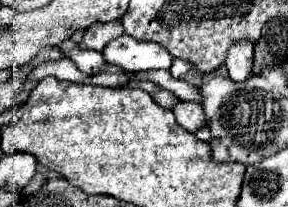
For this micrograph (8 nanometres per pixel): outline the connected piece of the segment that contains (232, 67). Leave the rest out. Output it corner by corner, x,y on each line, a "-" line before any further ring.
234,42
232,50
228,50
226,58
226,68
232,80
246,80
248,74
252,74
252,52
254,44
252,42

